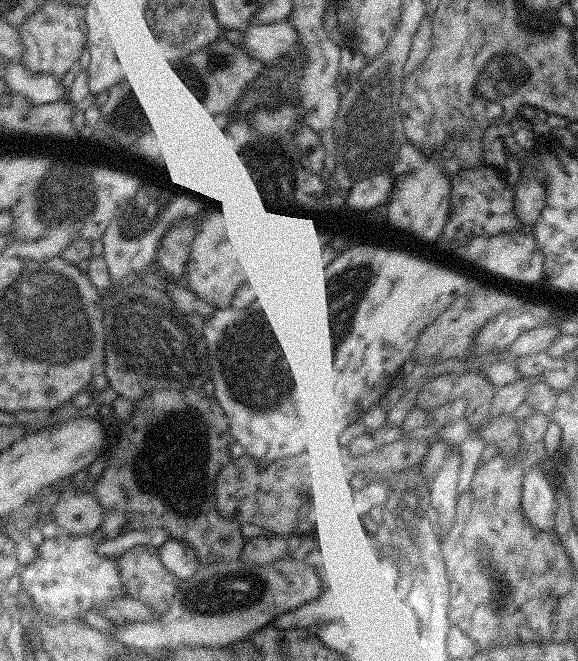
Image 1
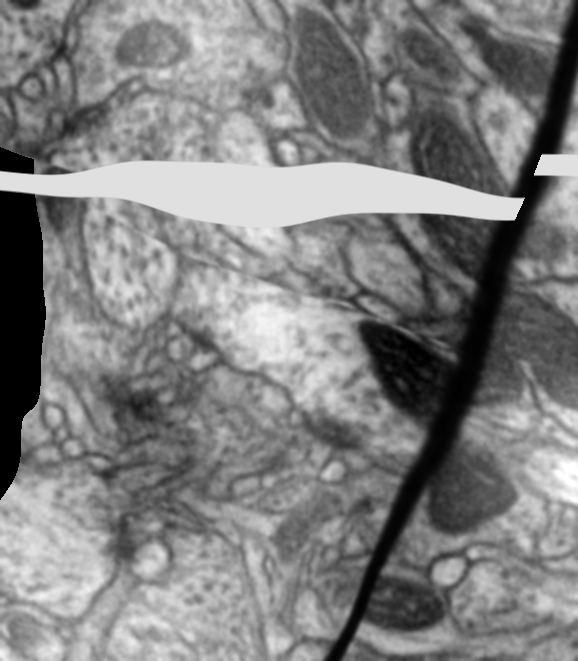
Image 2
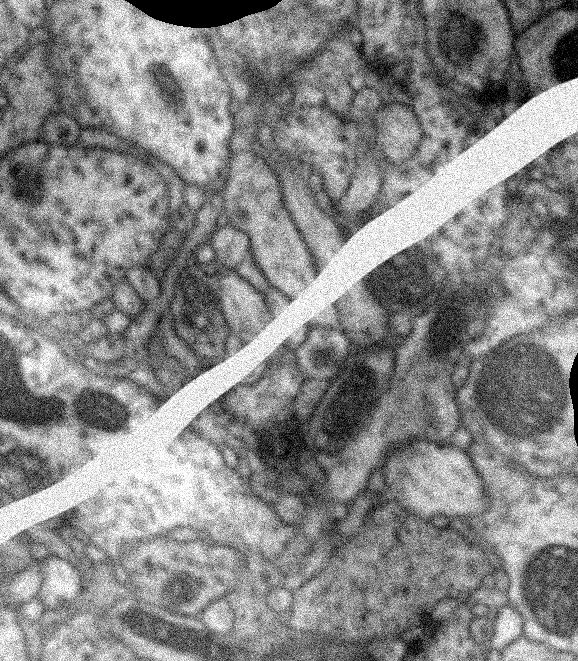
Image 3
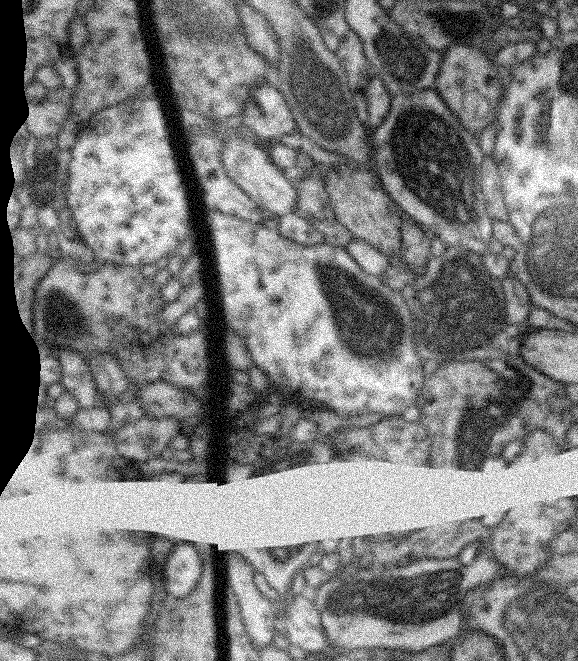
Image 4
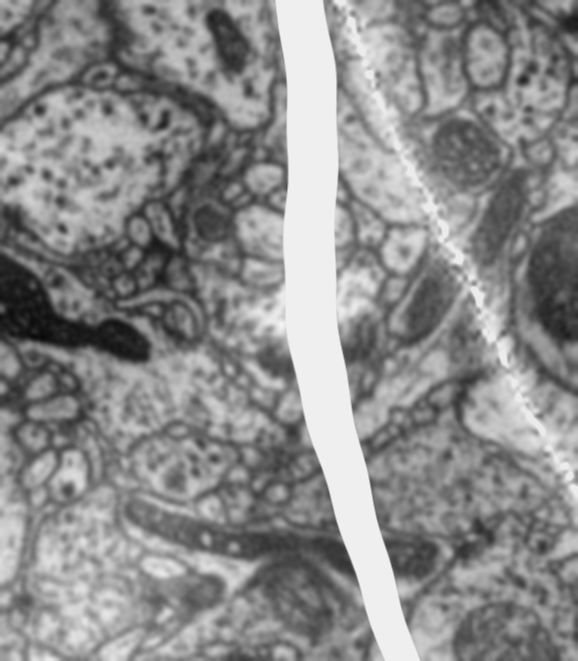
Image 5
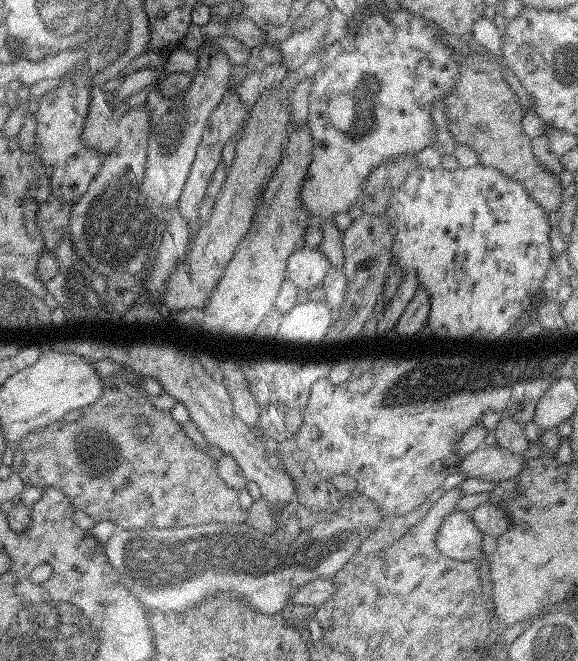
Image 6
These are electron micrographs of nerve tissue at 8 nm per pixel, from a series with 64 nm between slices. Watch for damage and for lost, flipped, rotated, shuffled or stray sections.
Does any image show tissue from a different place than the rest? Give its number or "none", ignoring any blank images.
none

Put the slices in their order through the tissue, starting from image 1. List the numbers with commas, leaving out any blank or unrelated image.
1, 2, 4, 6, 5, 3

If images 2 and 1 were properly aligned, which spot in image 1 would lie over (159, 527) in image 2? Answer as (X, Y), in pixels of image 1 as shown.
(530, 441)

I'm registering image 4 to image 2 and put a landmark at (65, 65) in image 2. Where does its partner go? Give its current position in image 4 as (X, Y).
(71, 66)

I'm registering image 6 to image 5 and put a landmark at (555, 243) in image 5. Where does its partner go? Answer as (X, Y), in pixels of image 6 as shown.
(22, 320)

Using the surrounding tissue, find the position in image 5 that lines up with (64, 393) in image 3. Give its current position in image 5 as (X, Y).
(90, 319)

